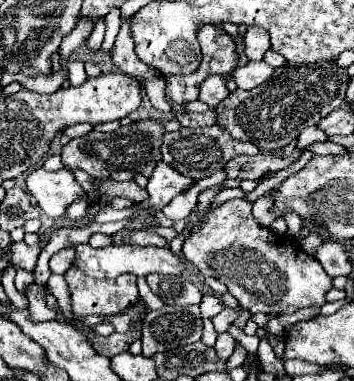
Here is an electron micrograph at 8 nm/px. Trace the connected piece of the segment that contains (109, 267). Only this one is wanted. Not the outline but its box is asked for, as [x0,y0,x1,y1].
[75,245,187,279]

